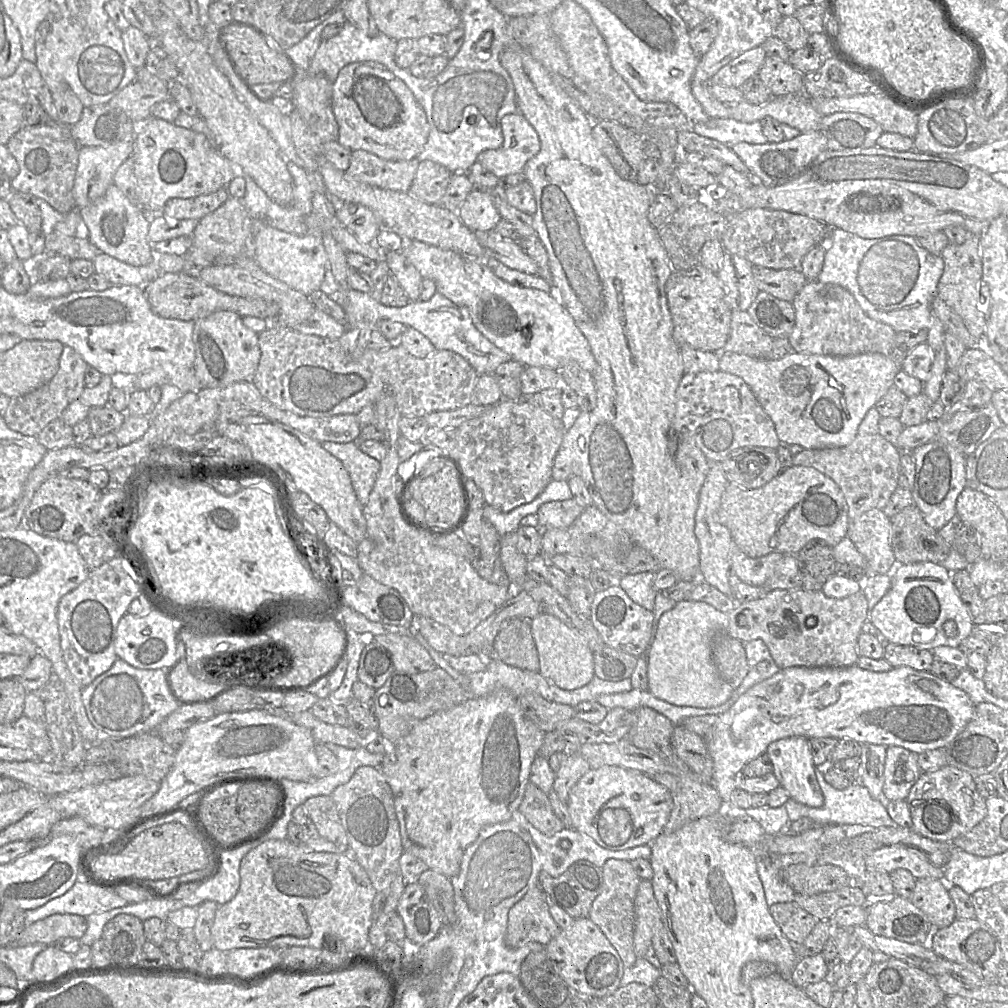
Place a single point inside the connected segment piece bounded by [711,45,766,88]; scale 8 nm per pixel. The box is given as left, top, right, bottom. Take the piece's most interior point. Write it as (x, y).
(736, 72)

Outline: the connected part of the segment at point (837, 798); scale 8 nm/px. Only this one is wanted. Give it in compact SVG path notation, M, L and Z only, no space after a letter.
M816 769L815 775L824 797L821 807L815 808L799 803L792 798L784 804L790 822L807 817L814 825L844 825L861 824L873 827L897 826L889 816L886 809L886 801L879 801L870 795L869 791L859 782L852 782L847 788L838 790L828 784L824 779L821 769Z

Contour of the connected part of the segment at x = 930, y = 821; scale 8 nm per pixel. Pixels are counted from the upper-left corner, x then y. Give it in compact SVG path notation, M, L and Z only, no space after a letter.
M950 765L923 772L912 786L906 802L911 814L911 830L938 842L951 843L974 828L987 813L986 799L978 793L974 777Z

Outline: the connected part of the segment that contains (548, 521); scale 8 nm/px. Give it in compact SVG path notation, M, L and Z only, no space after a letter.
M575 499L543 504L537 512L540 530L566 529L583 512L584 507Z

